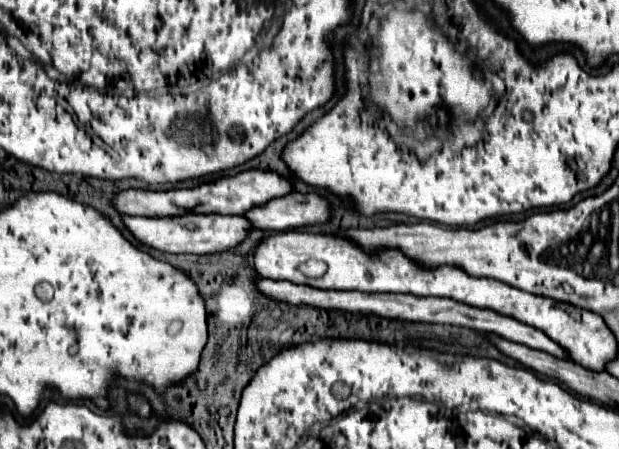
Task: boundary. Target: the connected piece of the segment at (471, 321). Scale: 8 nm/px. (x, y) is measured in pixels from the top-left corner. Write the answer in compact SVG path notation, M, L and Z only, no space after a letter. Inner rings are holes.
M258 278L256 288L262 296L274 300L274 302L284 302L292 306L312 306L312 308L322 308L322 310L342 310L342 312L358 312L358 314L376 314L382 318L394 318L394 320L410 320L410 322L430 322L430 324L454 324L454 326L464 326L472 328L478 332L494 332L506 340L524 344L534 350L542 350L552 354L554 358L560 360L570 360L568 350L564 350L560 344L556 344L552 338L548 338L542 330L536 330L532 326L526 326L510 316L496 314L494 310L486 308L474 308L466 306L456 300L446 300L446 298L420 298L412 294L366 294L366 292L342 292L342 290L320 290L320 288L310 288L310 286L300 286L292 282L276 282L276 280L266 280Z

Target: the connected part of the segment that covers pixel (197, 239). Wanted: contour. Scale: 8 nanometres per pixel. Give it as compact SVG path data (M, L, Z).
M182 214L182 216L164 216L164 218L140 218L140 216L122 216L126 230L140 242L160 252L170 254L212 254L230 250L240 244L246 234L252 230L250 222L244 222L242 216L222 216L222 214Z

